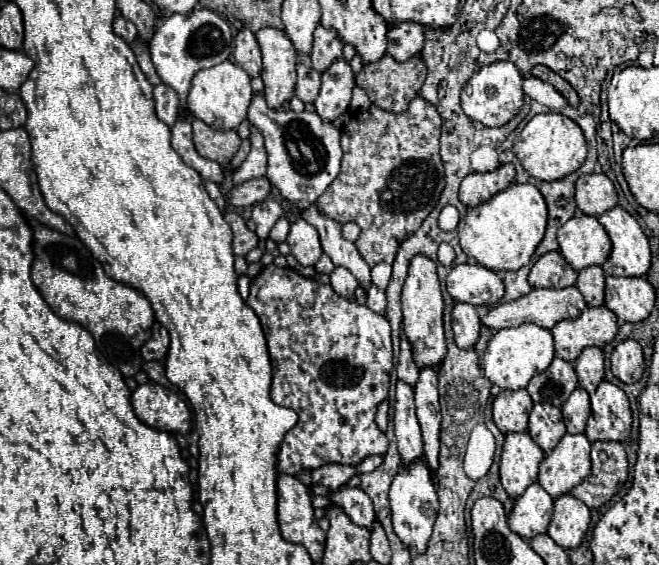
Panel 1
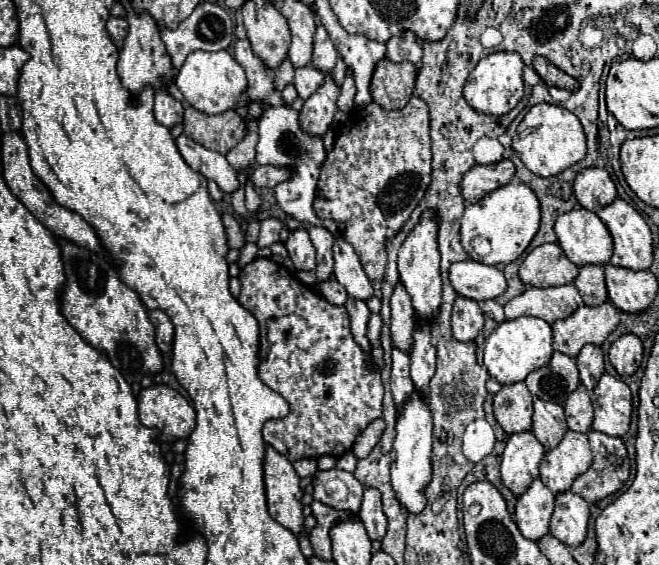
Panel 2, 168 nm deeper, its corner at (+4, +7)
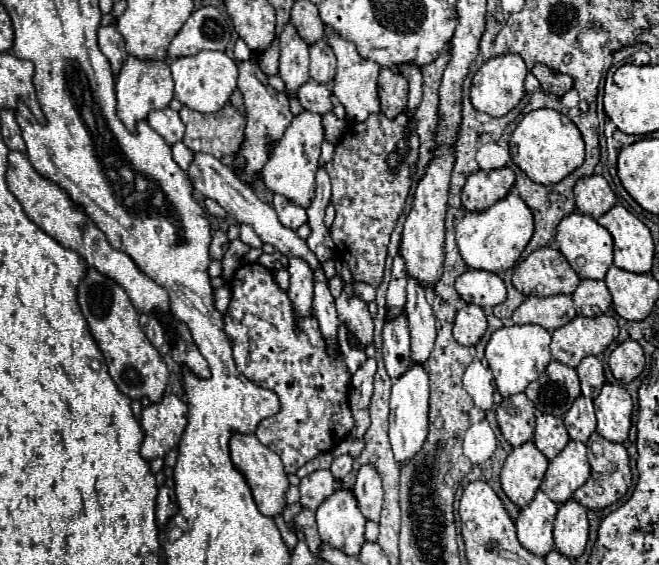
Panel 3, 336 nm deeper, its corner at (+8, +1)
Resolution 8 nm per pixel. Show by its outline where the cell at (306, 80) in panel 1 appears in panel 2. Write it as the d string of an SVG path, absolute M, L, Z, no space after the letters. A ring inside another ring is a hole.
M304 66L296 70L296 78L294 78L294 86L298 90L300 98L308 98L312 96L324 82L324 74L320 70L316 70L314 66Z

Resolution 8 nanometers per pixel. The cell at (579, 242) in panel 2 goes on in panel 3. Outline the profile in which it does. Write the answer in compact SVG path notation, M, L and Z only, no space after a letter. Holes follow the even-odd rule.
M572 212L570 216L562 218L562 222L556 228L556 242L558 250L564 254L564 258L580 278L602 280L606 270L612 266L612 236L590 216Z

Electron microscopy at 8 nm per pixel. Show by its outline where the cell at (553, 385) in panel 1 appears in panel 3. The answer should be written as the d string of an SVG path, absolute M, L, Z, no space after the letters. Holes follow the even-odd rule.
M552 360L546 372L538 380L530 382L524 392L540 412L564 416L580 396L580 380L574 368Z

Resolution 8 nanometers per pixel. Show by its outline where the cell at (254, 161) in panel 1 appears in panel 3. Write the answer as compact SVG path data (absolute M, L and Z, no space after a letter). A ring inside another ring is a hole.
M240 224L240 240L246 242L248 246L252 246L252 248L262 246L262 240L256 236L256 232L254 232L254 228L250 224Z

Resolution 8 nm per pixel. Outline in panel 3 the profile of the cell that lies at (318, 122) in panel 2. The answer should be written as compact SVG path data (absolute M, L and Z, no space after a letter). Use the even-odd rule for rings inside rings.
M304 110L302 114L294 116L292 124L286 128L284 136L276 142L276 148L270 154L270 160L266 162L266 166L260 172L266 188L274 194L282 194L282 196L290 198L292 202L298 202L298 206L302 206L302 208L306 208L314 198L314 176L318 170L322 142L324 142L324 128L322 128L320 114Z

